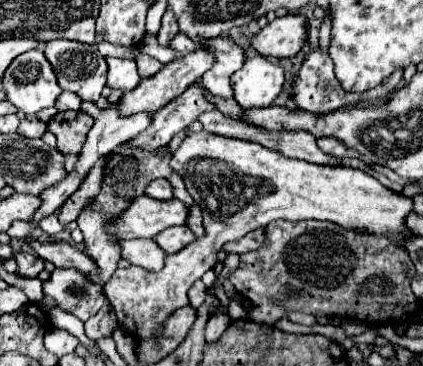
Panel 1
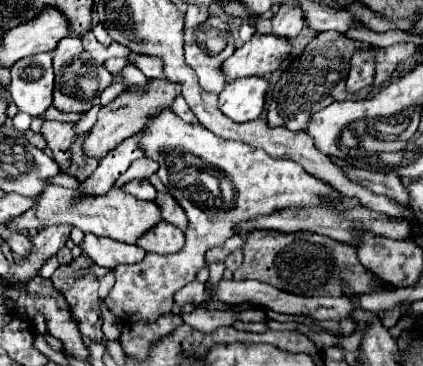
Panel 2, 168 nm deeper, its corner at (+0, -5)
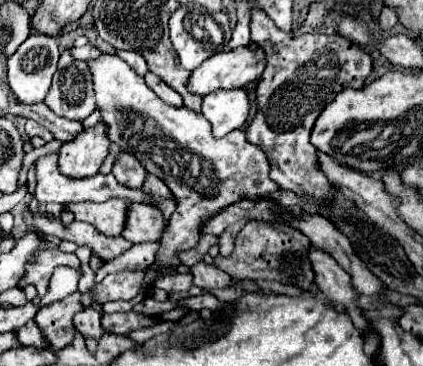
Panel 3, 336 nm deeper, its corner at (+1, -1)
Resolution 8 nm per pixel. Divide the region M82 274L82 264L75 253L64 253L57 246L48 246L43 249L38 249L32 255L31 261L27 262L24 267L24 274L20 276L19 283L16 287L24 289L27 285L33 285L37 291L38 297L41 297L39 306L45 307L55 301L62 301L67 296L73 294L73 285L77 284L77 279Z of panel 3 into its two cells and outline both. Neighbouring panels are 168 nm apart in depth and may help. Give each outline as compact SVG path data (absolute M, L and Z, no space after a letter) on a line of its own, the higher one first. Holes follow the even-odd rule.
M51 245L43 249L39 248L24 267L24 274L20 276L16 287L24 289L27 285L33 285L38 297L43 298L49 290L54 269L59 266L73 268L79 275L82 274L82 264L75 253L64 253L57 246Z
M59 266L54 269L50 279L49 290L39 301L39 306L45 307L55 301L62 301L62 299L73 294L73 285L78 285L77 279L79 278L78 271L73 270L73 268Z

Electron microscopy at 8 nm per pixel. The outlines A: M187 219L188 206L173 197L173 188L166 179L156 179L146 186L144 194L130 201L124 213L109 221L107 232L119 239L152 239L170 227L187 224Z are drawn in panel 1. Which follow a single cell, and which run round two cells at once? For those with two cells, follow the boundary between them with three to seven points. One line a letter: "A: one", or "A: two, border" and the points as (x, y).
A: two, border (144, 194), (157, 199), (170, 199), (172, 196)

